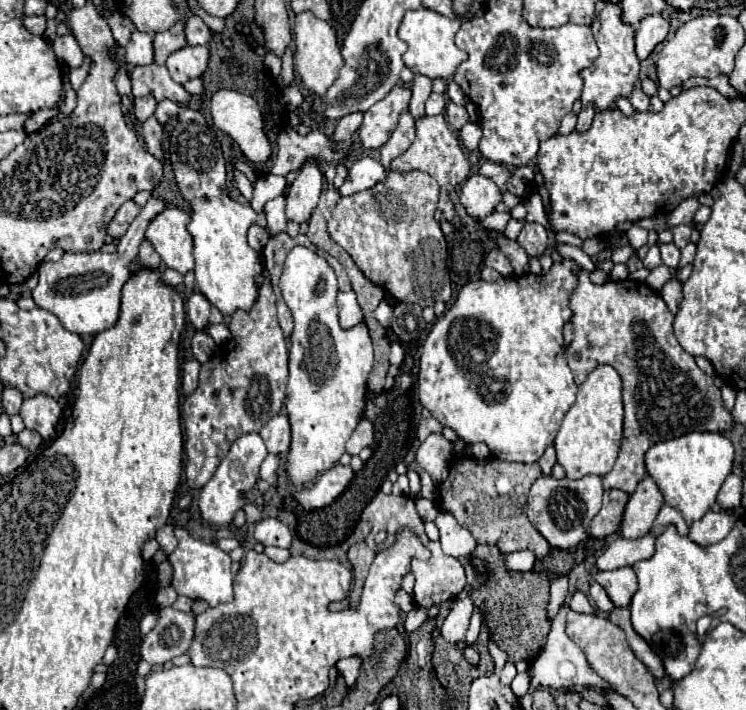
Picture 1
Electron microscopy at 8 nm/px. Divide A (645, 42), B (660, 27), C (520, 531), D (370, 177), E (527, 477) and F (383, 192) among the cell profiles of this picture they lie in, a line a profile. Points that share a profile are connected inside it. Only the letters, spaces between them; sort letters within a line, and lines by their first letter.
A B
C E
D
F

